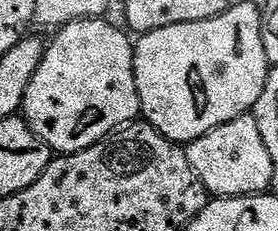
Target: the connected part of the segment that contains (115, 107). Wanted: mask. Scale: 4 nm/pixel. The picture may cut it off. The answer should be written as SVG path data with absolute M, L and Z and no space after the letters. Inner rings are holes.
M104 17L81 18L60 27L46 45L43 64L39 72L31 76L31 84L25 93L23 117L39 137L58 155L74 154L83 148L91 148L122 126L128 126L142 117L141 101L135 84L133 67L134 43L120 25L112 26Z

